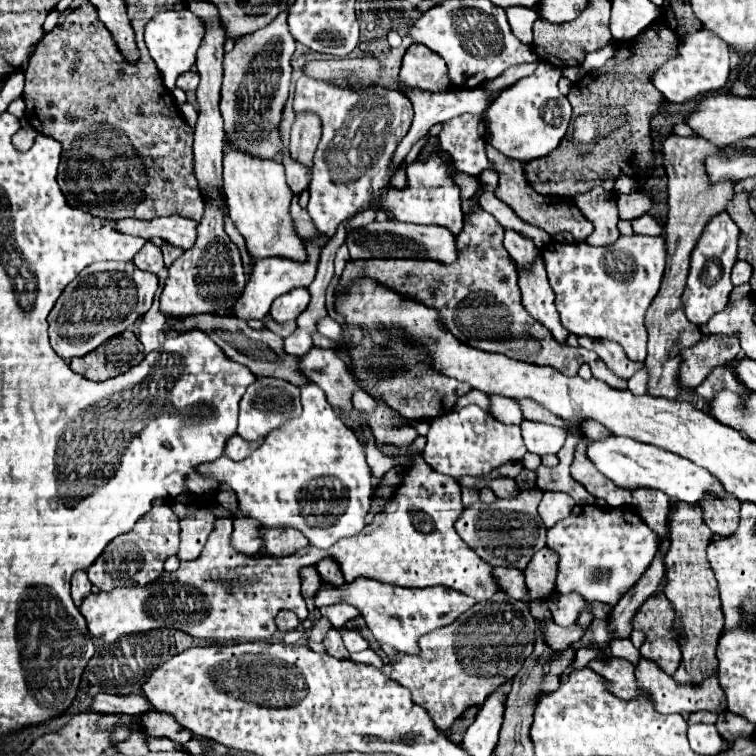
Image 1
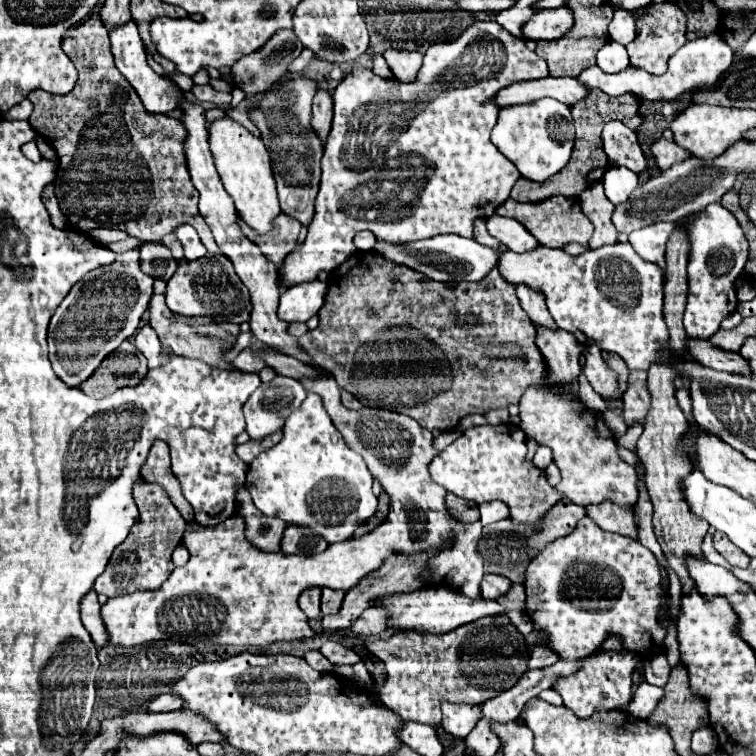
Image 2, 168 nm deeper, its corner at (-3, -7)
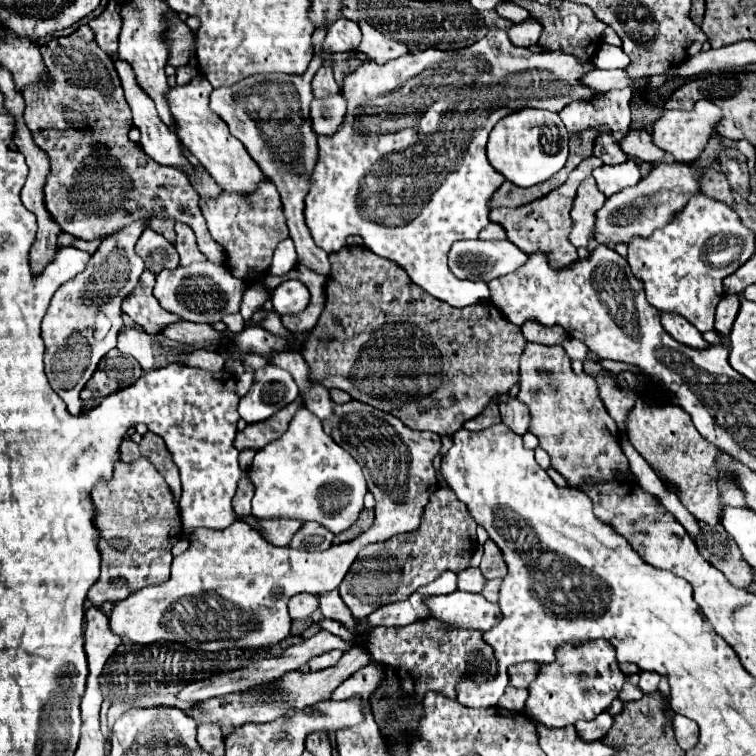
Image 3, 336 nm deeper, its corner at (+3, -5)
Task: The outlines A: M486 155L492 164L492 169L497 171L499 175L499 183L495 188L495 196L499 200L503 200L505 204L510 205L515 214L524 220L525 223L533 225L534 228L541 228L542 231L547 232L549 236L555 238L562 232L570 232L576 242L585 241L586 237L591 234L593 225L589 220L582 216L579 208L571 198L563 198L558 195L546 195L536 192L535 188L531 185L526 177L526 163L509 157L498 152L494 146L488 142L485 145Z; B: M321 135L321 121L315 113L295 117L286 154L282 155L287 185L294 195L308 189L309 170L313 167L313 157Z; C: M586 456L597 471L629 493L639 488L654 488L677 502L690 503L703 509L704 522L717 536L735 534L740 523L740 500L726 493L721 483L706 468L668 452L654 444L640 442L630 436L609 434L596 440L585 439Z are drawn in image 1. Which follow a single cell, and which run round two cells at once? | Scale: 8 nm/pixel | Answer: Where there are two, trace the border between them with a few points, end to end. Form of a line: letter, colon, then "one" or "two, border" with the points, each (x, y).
A: one
B: two, border (286, 153), (297, 161), (308, 170)
C: two, border (726, 494), (720, 496), (713, 492), (708, 492), (696, 505)

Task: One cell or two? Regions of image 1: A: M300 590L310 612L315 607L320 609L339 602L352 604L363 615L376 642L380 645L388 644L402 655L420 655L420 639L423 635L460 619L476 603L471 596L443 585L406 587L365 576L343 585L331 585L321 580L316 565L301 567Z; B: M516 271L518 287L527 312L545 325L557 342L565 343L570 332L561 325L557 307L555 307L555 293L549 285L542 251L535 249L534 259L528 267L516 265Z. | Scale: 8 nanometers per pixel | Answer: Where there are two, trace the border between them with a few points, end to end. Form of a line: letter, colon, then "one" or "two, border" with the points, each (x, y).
A: two, border (321, 580), (311, 597), (314, 607)
B: one

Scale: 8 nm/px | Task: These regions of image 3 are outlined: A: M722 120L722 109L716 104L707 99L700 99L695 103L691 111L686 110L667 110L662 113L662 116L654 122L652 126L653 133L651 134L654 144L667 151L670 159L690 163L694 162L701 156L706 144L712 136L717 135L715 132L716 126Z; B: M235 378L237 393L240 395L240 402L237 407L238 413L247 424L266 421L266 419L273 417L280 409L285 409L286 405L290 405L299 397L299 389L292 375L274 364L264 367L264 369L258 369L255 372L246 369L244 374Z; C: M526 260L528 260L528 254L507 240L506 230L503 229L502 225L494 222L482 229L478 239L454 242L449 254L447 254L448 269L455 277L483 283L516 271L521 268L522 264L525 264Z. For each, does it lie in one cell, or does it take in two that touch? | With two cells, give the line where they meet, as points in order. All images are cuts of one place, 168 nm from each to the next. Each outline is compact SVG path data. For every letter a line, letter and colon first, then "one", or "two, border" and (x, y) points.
A: one
B: two, border (254, 372), (252, 382), (241, 398)
C: two, border (478, 238), (492, 239), (506, 240)

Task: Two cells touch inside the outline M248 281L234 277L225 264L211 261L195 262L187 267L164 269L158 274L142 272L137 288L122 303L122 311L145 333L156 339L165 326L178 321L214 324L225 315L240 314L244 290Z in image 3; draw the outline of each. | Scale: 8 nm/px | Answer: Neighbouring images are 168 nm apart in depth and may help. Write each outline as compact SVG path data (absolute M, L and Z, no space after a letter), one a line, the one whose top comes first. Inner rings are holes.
M206 260L155 274L153 294L166 312L175 313L183 321L214 324L222 321L225 315L240 314L243 293L248 284L248 281L234 277L225 264Z
M148 270L142 272L137 288L123 301L121 308L145 333L156 339L165 326L183 320L180 316L175 316L175 313L166 312L158 304L153 294L154 285L155 274Z

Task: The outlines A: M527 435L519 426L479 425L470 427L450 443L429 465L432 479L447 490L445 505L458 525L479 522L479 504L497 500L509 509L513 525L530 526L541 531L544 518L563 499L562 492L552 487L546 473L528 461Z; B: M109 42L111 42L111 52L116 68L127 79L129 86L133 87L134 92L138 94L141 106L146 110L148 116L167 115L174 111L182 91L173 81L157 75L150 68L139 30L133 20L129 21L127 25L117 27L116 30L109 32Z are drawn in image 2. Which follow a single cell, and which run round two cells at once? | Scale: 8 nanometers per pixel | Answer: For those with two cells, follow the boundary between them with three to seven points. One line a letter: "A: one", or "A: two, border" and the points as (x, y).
A: two, border (447, 492), (472, 500), (478, 504)
B: one

